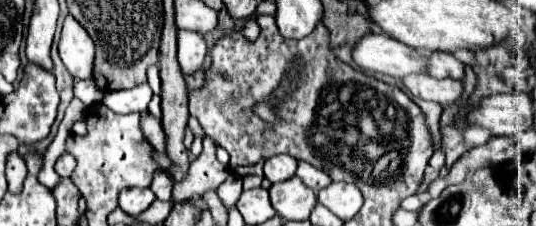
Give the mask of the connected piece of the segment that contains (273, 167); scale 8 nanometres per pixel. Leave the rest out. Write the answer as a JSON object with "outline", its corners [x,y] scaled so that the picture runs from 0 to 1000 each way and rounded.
{"outline":[[[513,686],[494,712],[494,783],[506,810],[524,810],[543,792],[550,774],[550,748],[554,748],[554,704],[547,704],[543,686]]]}

